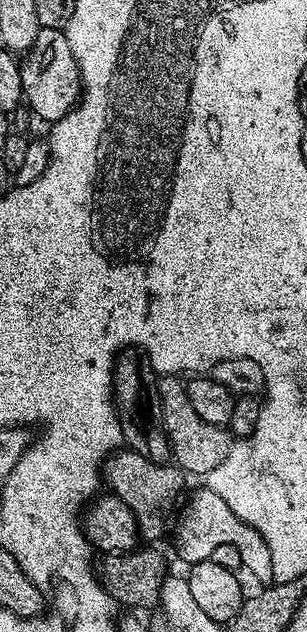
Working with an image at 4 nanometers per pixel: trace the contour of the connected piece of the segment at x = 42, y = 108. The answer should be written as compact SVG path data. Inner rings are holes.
M41 28L38 38L34 38L34 46L23 57L20 73L24 104L32 107L33 114L40 120L61 120L72 112L81 99L80 71L74 58L74 50L70 50L67 31L59 28Z

